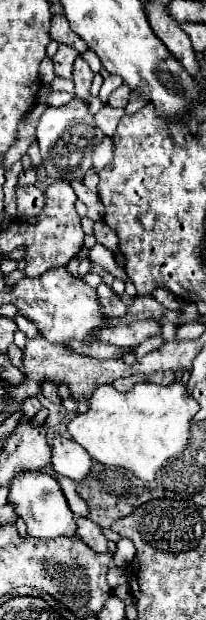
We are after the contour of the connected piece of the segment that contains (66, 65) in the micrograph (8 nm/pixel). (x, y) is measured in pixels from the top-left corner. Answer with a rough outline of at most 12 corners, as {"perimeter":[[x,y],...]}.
{"perimeter":[[61,44],[53,56],[55,74],[71,78],[79,56],[73,46]]}

